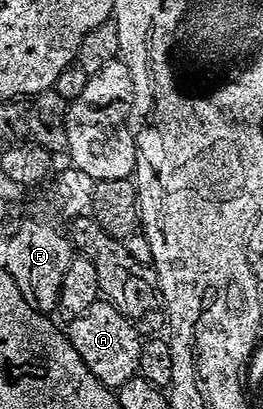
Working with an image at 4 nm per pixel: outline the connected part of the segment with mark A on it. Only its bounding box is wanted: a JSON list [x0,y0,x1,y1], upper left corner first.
[67,300,143,388]

